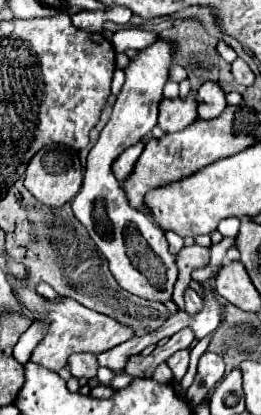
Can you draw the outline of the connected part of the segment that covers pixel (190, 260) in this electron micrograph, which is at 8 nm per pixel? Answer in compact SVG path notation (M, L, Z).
M191 246L191 248L183 248L177 256L175 256L177 268L179 268L179 278L175 282L173 290L173 302L177 304L179 310L184 309L183 292L187 290L189 282L191 282L191 272L195 268L201 268L209 262L209 248L201 248L201 246Z

